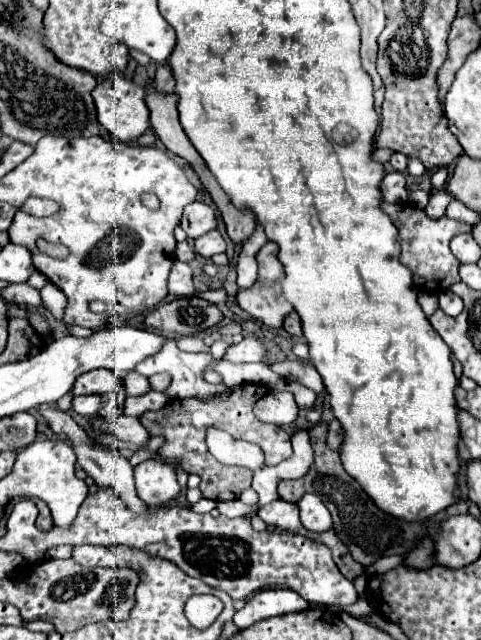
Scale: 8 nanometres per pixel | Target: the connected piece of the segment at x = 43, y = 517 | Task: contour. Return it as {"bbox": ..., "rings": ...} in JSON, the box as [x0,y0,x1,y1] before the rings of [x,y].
{"bbox":[32,498,52,530],"rings":[[[32,498],[34,500],[34,504],[38,506],[38,518],[36,518],[36,526],[40,528],[40,530],[50,530],[52,528],[52,516],[50,516],[50,510],[48,510],[48,506],[46,506],[46,502],[42,502],[40,498]]]}

